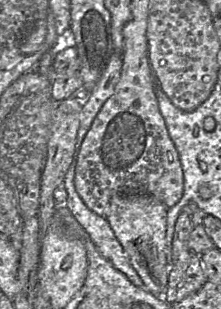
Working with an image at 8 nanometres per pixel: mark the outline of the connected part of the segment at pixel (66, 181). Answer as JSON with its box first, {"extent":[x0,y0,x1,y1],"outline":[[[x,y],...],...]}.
{"extent":[62,146,144,288],"outline":[[[75,146],[72,159],[62,181],[62,186],[67,193],[66,206],[102,256],[116,269],[124,273],[134,285],[144,288],[142,279],[131,265],[127,253],[116,238],[106,218],[90,210],[76,192],[74,176],[78,155],[77,147],[80,146]]]}

